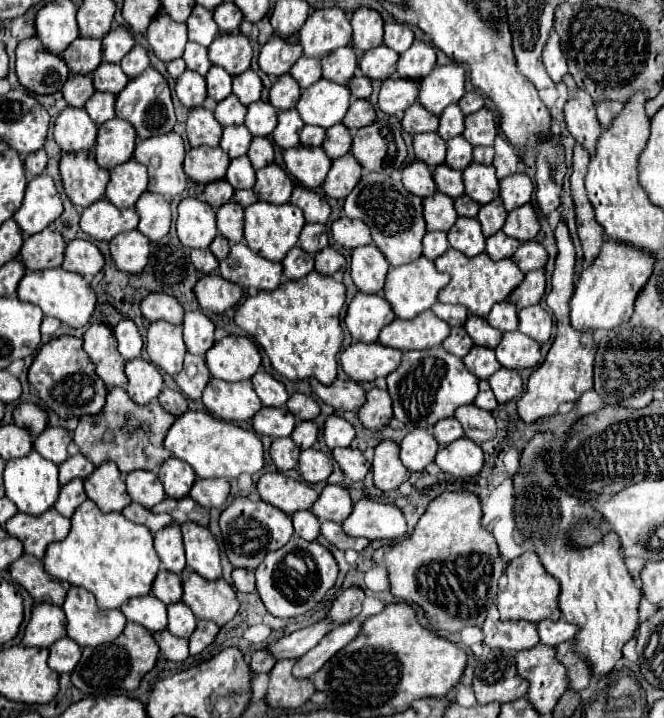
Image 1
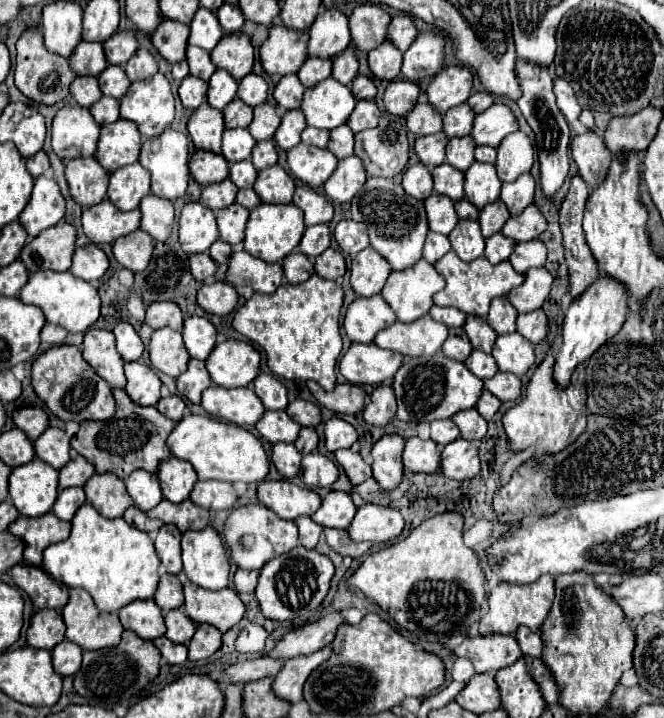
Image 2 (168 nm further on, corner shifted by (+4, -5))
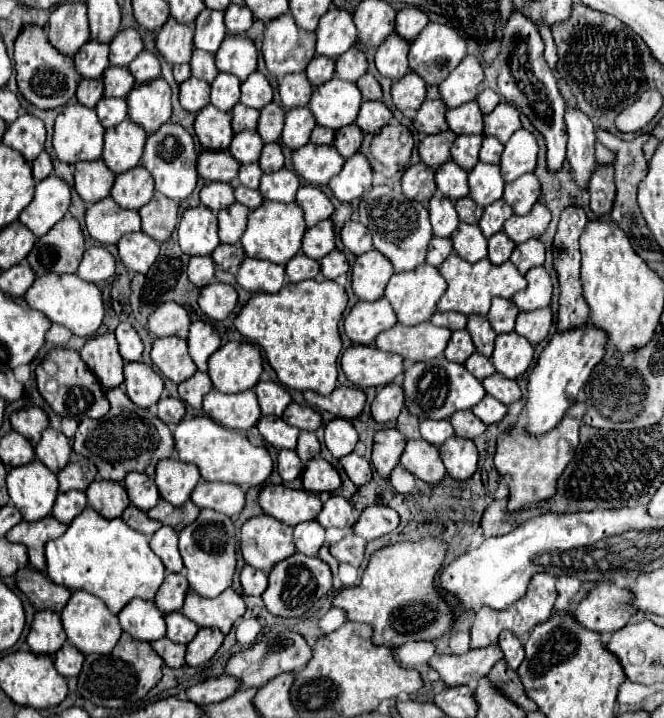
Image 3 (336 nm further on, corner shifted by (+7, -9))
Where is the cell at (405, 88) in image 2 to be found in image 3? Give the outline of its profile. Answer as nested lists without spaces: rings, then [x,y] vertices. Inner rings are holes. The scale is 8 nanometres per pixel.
[[[409,71],[405,77],[393,83],[391,99],[399,111],[419,109],[421,101],[425,99],[425,81],[417,73]]]

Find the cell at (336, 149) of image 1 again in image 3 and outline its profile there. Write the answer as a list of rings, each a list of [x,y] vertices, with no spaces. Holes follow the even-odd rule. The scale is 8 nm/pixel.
[[[347,125],[335,133],[333,147],[339,151],[341,157],[347,159],[357,153],[361,141],[363,141],[363,131],[357,125]]]

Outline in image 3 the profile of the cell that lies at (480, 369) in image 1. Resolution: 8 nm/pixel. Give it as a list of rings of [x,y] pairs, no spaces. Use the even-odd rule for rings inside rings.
[[[473,353],[473,355],[467,359],[465,367],[467,367],[467,371],[469,371],[471,375],[475,375],[479,381],[483,381],[485,377],[489,377],[489,375],[495,373],[493,363],[491,363],[487,357],[483,357],[481,353]]]

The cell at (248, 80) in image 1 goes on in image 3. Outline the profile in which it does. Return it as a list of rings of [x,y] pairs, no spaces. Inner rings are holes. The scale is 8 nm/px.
[[[251,73],[241,83],[241,103],[253,109],[263,109],[273,99],[273,89],[261,73]]]

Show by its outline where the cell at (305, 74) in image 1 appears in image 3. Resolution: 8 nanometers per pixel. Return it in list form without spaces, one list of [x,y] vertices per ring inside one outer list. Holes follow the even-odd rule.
[[[315,55],[311,59],[311,63],[307,65],[307,69],[305,69],[305,75],[307,75],[309,83],[315,87],[315,85],[321,85],[321,83],[325,83],[325,81],[329,81],[333,77],[331,69],[335,73],[335,59]]]

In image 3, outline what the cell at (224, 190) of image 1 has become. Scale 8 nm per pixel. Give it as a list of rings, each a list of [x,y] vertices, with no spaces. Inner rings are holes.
[[[207,183],[199,195],[201,195],[201,203],[209,207],[213,213],[217,213],[235,203],[233,191],[235,189],[231,183]]]

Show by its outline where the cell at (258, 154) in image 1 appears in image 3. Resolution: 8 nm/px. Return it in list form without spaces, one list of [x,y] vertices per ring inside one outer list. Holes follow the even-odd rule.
[[[267,143],[263,145],[263,153],[259,159],[259,167],[263,173],[273,173],[283,167],[283,153],[279,143]]]

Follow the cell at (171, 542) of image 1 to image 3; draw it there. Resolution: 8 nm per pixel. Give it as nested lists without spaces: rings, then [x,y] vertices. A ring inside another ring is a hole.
[[[161,527],[153,537],[151,537],[151,549],[153,553],[163,561],[165,569],[171,573],[181,573],[183,571],[183,561],[177,549],[177,531],[171,527]]]

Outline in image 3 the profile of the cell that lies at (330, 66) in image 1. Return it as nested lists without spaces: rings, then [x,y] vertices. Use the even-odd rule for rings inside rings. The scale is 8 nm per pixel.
[[[351,47],[347,53],[335,59],[335,77],[343,81],[357,81],[367,71],[367,57],[361,49]]]

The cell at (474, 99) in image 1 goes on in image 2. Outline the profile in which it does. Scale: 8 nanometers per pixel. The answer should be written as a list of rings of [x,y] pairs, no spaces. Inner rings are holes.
[[[480,91],[480,93],[474,93],[466,103],[474,109],[474,113],[482,113],[482,111],[486,111],[494,101],[492,101],[492,95],[490,95],[488,91]]]

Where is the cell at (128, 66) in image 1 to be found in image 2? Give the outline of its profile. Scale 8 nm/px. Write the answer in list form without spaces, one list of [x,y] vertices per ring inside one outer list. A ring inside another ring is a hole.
[[[140,47],[134,53],[134,57],[124,65],[124,71],[130,81],[144,81],[150,79],[154,73],[158,73],[158,63],[148,49]]]

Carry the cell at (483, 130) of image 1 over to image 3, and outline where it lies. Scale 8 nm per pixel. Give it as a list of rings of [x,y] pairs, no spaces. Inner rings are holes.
[[[499,103],[489,115],[483,117],[485,131],[483,135],[497,137],[499,143],[507,143],[507,139],[521,127],[519,111],[509,103]]]

